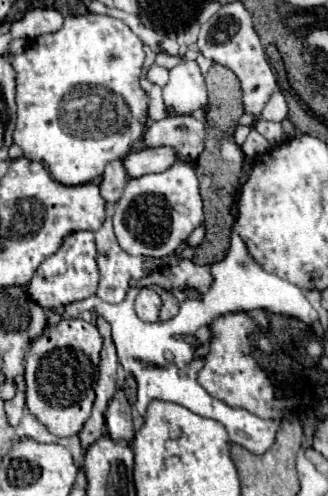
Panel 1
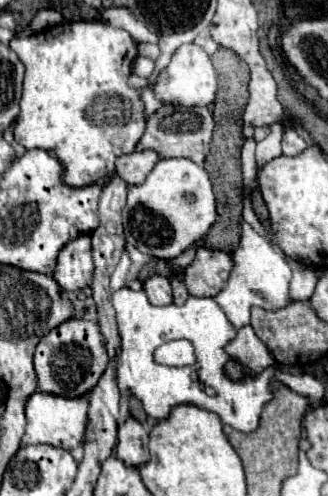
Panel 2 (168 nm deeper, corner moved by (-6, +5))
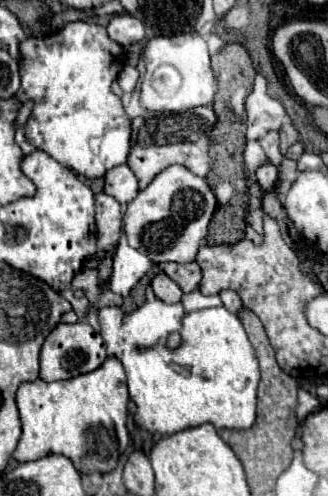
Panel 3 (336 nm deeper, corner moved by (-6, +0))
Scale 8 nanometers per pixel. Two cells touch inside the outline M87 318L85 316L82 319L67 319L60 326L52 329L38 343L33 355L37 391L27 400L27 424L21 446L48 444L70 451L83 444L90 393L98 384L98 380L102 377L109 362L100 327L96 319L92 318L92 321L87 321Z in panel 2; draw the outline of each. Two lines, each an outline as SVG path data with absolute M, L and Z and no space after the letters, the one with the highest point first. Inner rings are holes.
M67 319L40 340L33 355L33 367L37 375L37 390L56 396L75 399L91 391L98 384L109 357L96 319Z
M34 392L26 405L27 424L21 446L48 444L55 447L72 450L83 444L90 393L77 396L75 399L66 396L56 396L49 393Z

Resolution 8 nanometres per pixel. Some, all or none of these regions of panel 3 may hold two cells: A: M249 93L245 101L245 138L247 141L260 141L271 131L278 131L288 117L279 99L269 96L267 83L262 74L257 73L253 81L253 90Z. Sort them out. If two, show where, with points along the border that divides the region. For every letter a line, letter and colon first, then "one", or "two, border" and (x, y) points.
A: one

